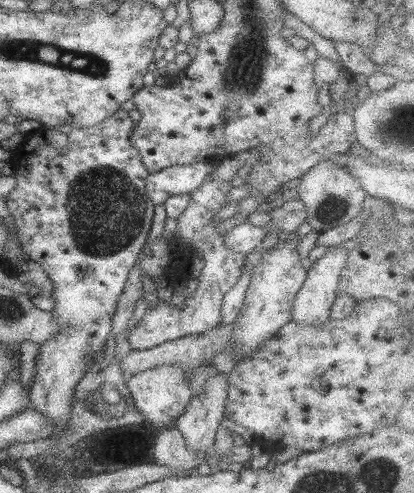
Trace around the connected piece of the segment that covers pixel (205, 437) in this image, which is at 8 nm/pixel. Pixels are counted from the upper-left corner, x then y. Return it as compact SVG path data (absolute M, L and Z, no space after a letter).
M215 371L203 384L201 395L191 398L182 416L175 420L173 426L181 434L187 450L211 450L216 429L224 417L226 394L227 374Z

